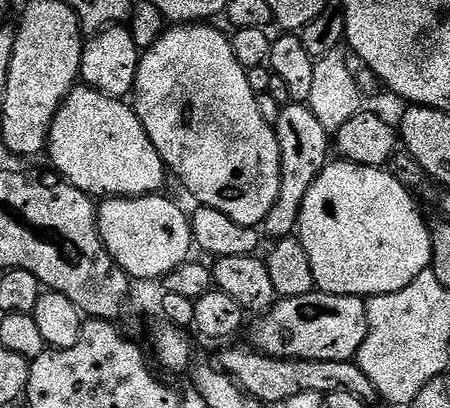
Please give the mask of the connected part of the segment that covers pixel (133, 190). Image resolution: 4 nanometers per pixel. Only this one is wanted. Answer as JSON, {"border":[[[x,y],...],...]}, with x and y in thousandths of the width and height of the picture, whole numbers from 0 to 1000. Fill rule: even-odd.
{"border":[[[167,211],[129,265],[129,279],[111,311],[109,382],[144,449],[187,466],[204,485],[338,480],[367,463],[360,458],[373,434],[369,400],[356,387],[347,358],[338,358],[338,338],[329,338],[296,262],[278,243],[236,235],[211,216],[189,211]]]}

